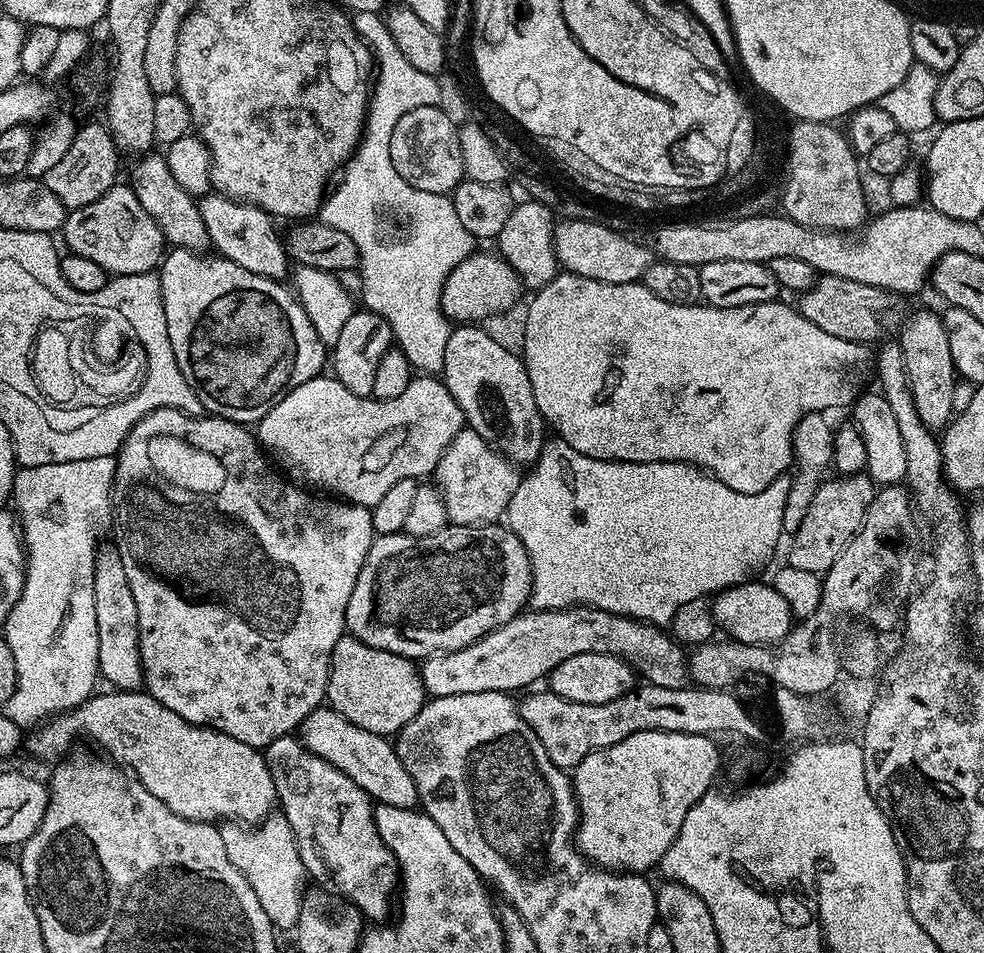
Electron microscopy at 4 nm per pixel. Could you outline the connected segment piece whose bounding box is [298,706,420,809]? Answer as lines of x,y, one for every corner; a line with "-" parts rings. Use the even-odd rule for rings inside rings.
321,706
312,711
298,729
298,738
308,749
330,762
342,774
350,778
373,801
415,809
420,795
416,789
414,778
406,770
406,766
398,758
393,741
387,736
370,734
360,726
354,726
342,714
338,714
330,706

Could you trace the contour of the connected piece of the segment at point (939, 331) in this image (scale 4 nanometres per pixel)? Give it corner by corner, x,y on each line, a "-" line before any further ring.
914,313
905,322
898,343
906,362
908,385
914,394
914,406
918,406
918,418
922,418
924,425
933,430
947,428
954,416
951,403
958,377
950,358
950,342
941,313

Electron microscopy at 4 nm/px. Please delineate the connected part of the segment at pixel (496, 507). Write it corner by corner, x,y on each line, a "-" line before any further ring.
465,426
448,443
434,471
434,484
442,490
449,521
454,524
497,523
507,513
510,498
514,498
514,490
521,482
521,473
516,472
519,472
517,465

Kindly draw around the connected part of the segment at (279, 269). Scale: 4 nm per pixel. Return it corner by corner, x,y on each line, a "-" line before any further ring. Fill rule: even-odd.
209,194
199,201
202,222
206,222
208,238
213,249
217,248
223,259
250,270
250,274
262,274
271,280
283,281
288,272
290,257
285,243
276,237
272,229
273,217
252,204
228,199
227,196

